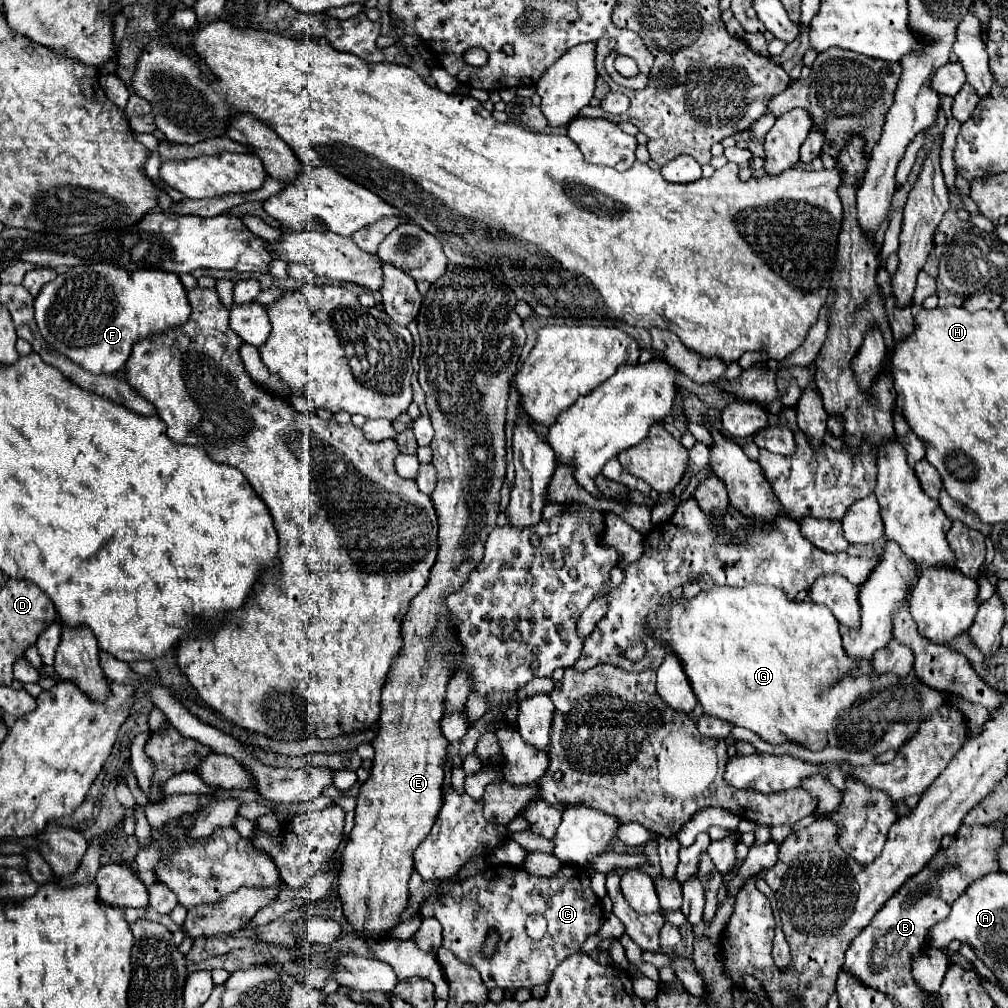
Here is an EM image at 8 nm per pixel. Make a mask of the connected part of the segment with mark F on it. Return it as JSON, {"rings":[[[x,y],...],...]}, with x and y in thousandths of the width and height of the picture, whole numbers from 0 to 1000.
{"rings":[[[104,261],[76,263],[59,271],[35,295],[35,320],[41,334],[61,352],[90,370],[114,370],[130,352],[134,338],[184,320],[189,313],[184,285],[166,269],[124,269]]]}

